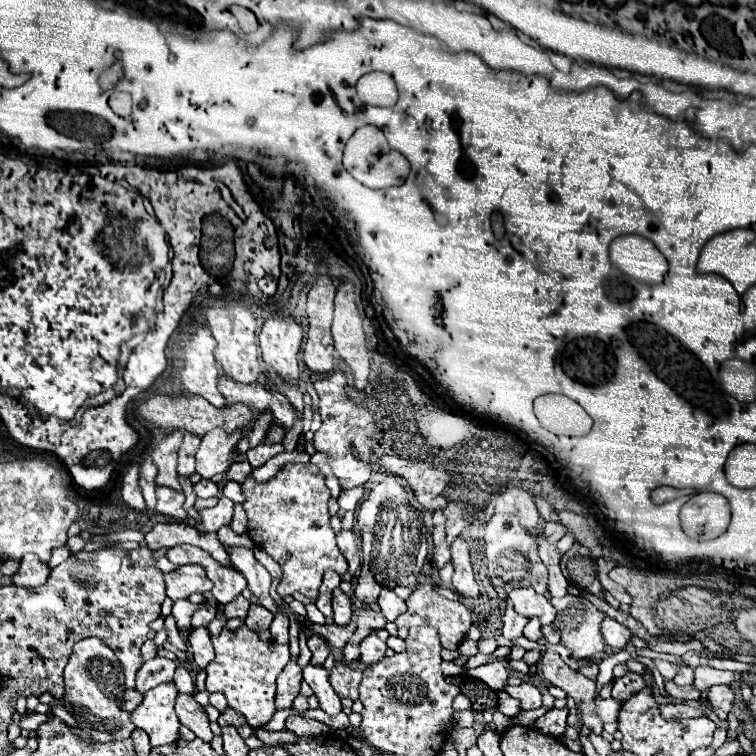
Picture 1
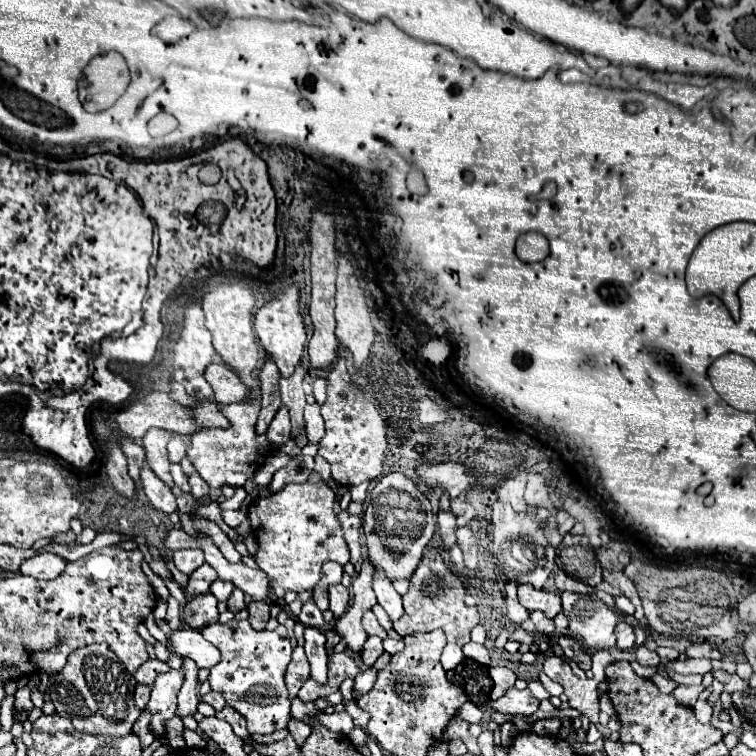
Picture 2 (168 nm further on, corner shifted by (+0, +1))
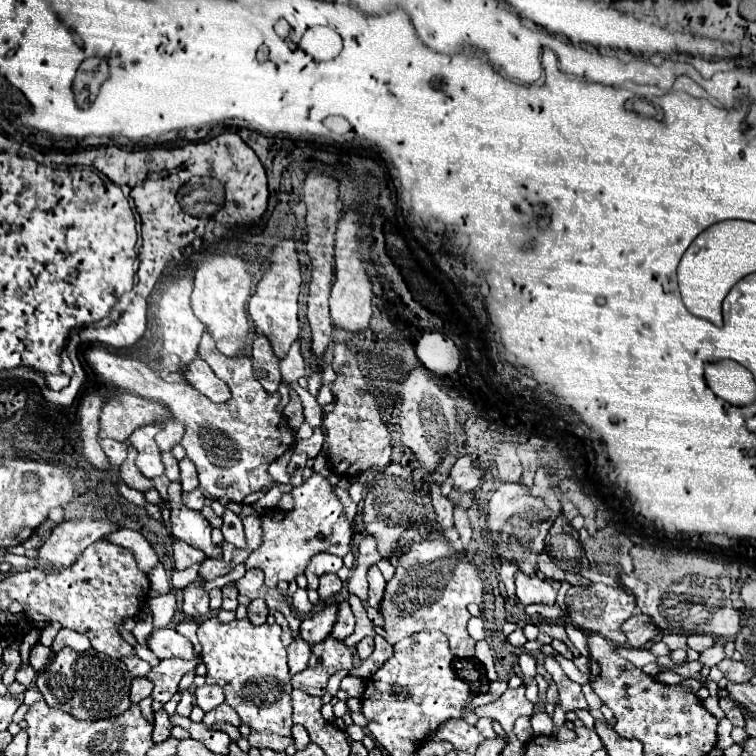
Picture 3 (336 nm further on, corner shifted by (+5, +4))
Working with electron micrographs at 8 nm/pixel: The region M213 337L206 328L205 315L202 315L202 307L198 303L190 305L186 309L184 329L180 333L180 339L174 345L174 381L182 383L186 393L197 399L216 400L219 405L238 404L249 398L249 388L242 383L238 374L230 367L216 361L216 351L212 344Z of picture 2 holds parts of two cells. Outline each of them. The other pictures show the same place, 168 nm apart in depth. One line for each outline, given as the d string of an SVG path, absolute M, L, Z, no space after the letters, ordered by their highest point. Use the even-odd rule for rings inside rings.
M198 303L190 305L186 309L186 319L184 319L184 329L180 333L180 339L174 345L174 381L182 383L186 393L197 399L213 400L214 390L205 378L205 371L210 364L216 361L216 351L212 344L213 337L206 328L205 315L202 315L202 307Z
M215 362L205 371L205 378L214 390L213 400L219 405L238 404L249 398L249 388L238 374L223 363Z

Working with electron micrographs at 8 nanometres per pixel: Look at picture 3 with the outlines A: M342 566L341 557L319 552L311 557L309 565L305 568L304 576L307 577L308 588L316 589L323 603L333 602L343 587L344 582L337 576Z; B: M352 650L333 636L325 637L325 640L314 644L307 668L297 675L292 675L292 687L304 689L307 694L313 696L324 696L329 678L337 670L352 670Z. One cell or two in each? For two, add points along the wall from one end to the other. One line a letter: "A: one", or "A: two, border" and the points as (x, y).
A: two, border (336, 573), (323, 573), (318, 578), (316, 589)
B: one

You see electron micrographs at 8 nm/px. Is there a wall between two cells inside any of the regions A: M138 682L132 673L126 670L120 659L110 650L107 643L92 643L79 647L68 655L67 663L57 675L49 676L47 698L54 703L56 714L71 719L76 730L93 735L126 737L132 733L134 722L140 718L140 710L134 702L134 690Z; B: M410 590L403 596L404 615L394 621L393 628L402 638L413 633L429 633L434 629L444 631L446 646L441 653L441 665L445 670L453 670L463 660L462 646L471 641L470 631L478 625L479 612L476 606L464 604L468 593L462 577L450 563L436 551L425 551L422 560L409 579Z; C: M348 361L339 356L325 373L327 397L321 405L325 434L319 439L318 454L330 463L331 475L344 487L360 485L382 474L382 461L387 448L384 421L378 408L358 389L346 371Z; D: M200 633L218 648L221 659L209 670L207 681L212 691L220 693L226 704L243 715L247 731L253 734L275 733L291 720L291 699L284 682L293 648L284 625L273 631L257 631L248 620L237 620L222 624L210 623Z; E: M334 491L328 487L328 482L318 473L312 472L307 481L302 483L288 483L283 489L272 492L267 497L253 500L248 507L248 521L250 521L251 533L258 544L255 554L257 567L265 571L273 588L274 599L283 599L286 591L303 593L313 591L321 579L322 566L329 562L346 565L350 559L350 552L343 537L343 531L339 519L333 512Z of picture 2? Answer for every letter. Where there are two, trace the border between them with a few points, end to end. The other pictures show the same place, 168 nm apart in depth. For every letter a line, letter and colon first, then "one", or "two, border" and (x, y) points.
A: one
B: one
C: one
D: one
E: one

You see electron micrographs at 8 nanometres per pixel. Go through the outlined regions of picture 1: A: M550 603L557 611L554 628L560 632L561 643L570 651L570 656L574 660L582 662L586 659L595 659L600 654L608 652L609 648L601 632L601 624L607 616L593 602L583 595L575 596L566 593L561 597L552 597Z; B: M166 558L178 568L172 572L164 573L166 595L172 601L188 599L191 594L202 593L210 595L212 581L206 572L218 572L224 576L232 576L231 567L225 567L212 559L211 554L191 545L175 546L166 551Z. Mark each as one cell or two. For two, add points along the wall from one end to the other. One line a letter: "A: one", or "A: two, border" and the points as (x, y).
A: one
B: two, border (176, 566), (198, 563), (205, 572)

